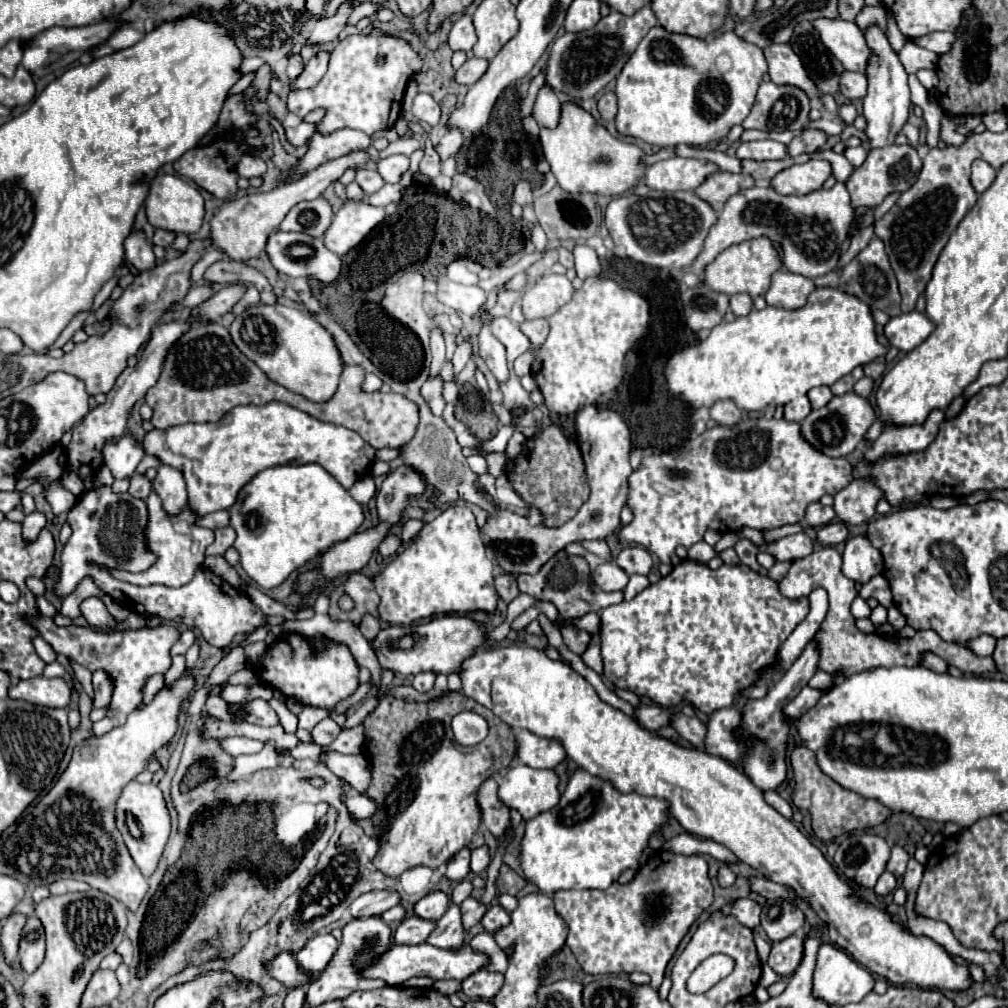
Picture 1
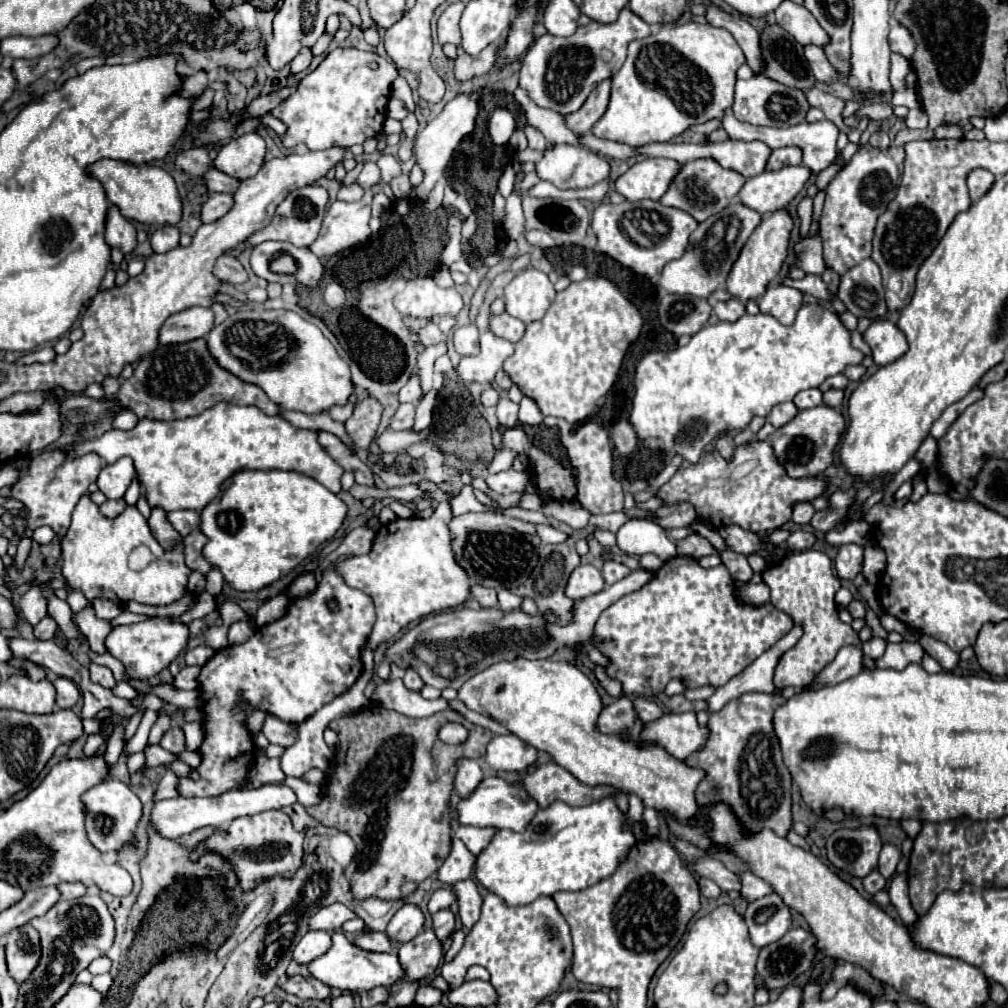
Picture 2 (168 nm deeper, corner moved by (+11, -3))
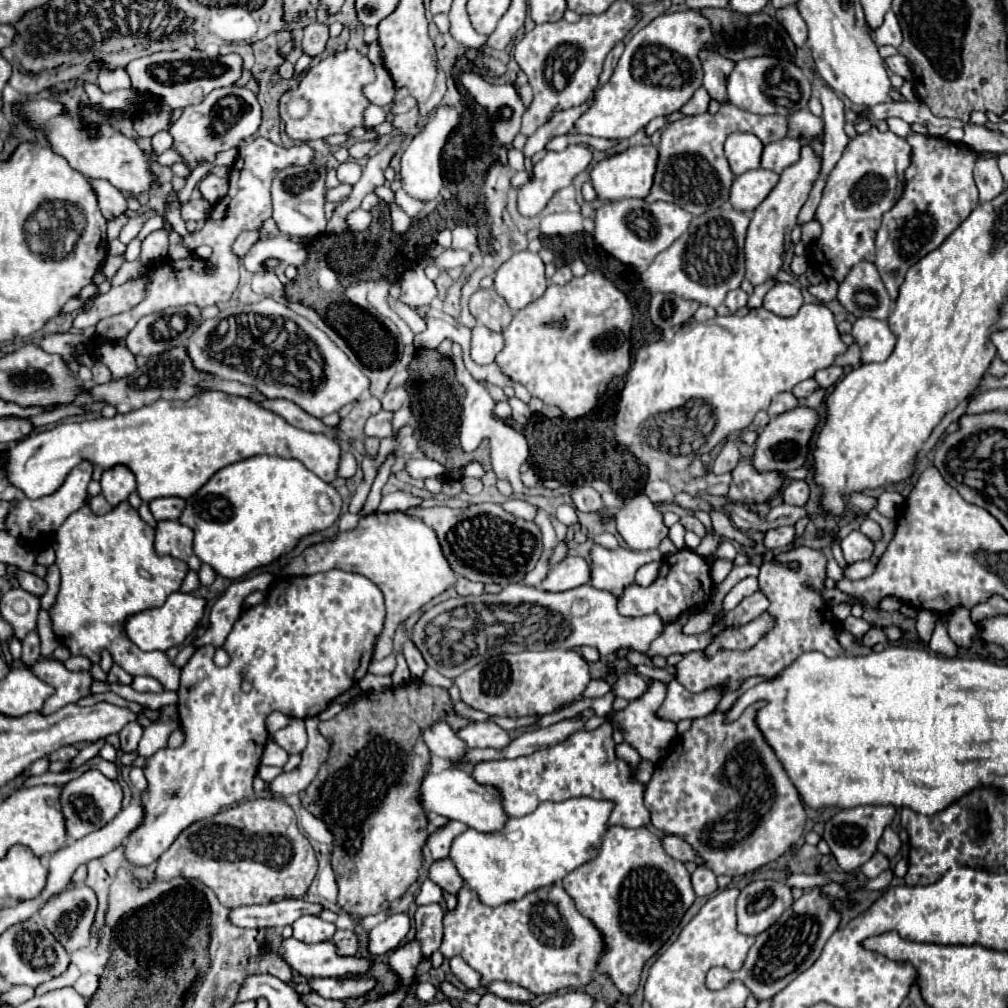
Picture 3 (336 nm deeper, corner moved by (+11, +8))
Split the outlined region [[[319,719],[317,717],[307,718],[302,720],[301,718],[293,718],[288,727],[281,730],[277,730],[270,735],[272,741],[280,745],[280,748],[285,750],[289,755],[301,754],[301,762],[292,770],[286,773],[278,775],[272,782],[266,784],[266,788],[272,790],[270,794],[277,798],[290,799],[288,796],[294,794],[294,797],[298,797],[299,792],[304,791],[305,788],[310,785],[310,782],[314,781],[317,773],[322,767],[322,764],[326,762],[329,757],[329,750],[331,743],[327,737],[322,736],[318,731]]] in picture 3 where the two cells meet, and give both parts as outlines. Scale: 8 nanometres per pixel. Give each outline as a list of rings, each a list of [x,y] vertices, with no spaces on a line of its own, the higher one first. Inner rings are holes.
[[[317,717],[305,719],[307,746],[301,752],[301,762],[291,772],[284,771],[272,782],[266,784],[268,792],[272,790],[270,792],[272,796],[290,799],[288,796],[294,794],[294,797],[298,797],[299,792],[304,791],[316,778],[320,767],[329,757],[331,747],[329,739],[318,731],[318,726]]]
[[[293,718],[288,727],[270,735],[272,741],[280,745],[289,755],[301,754],[307,746],[305,720]]]

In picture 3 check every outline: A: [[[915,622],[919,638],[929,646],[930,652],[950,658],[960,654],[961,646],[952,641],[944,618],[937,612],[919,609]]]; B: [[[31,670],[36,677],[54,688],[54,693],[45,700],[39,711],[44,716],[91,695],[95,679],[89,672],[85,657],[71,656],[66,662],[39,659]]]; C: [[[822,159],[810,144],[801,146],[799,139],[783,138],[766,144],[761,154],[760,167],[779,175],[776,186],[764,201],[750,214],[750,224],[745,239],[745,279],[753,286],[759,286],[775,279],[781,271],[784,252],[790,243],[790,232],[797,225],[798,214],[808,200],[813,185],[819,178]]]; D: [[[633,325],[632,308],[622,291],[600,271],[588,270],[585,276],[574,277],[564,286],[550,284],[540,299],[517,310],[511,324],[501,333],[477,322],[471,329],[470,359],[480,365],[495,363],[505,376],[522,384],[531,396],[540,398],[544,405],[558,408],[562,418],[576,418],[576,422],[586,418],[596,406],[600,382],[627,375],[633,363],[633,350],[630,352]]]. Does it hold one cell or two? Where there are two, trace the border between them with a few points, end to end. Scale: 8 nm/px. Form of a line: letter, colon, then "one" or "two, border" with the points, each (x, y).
A: two, border (942, 618), (933, 627), (929, 646)
B: two, border (63, 662), (72, 671), (88, 671)
C: two, border (801, 146), (799, 157), (796, 161), (778, 174)
D: two, border (501, 333), (503, 348), (493, 359), (494, 362)

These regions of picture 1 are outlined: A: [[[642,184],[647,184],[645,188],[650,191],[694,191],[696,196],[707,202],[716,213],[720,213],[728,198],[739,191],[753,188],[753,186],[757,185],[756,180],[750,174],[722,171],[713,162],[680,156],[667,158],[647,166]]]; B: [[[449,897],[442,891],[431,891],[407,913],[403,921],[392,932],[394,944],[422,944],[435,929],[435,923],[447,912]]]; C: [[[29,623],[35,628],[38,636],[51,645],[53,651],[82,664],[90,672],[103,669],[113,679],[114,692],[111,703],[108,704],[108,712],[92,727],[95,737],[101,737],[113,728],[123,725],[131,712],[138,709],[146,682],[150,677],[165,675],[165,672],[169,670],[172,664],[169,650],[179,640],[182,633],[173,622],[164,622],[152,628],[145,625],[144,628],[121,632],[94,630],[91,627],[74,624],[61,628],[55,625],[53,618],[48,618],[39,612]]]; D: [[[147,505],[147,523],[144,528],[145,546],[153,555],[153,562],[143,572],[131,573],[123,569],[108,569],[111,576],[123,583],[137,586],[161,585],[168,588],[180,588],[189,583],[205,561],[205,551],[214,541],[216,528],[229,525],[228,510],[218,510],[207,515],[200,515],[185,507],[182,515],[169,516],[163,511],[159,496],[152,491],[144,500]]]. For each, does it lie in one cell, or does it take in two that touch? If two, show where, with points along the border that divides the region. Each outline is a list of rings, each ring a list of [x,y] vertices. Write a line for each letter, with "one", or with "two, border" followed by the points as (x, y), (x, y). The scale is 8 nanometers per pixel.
A: two, border (719, 169), (711, 172), (693, 190)
B: two, border (412, 913), (424, 919), (435, 922)
C: one
D: two, border (200, 516), (194, 523), (214, 530)

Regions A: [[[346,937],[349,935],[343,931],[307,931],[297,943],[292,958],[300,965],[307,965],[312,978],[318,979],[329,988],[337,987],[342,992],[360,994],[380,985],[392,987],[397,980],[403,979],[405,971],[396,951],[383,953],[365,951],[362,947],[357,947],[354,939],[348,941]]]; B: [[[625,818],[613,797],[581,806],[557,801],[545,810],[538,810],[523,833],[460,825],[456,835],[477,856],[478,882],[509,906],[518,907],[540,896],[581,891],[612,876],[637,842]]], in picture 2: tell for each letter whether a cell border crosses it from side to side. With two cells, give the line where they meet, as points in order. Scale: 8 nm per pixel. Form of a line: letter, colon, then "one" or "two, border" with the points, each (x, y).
A: two, border (331, 932), (331, 945), (307, 965)
B: two, border (499, 830), (488, 843), (477, 856)

